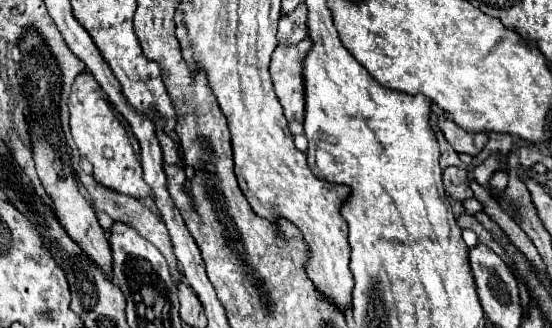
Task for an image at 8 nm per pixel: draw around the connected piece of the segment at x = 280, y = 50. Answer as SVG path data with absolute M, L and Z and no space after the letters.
M308 37L296 45L278 45L270 65L276 95L284 107L288 127L294 135L304 131L304 79L300 77L300 61L304 61L310 47L312 41L308 41Z

